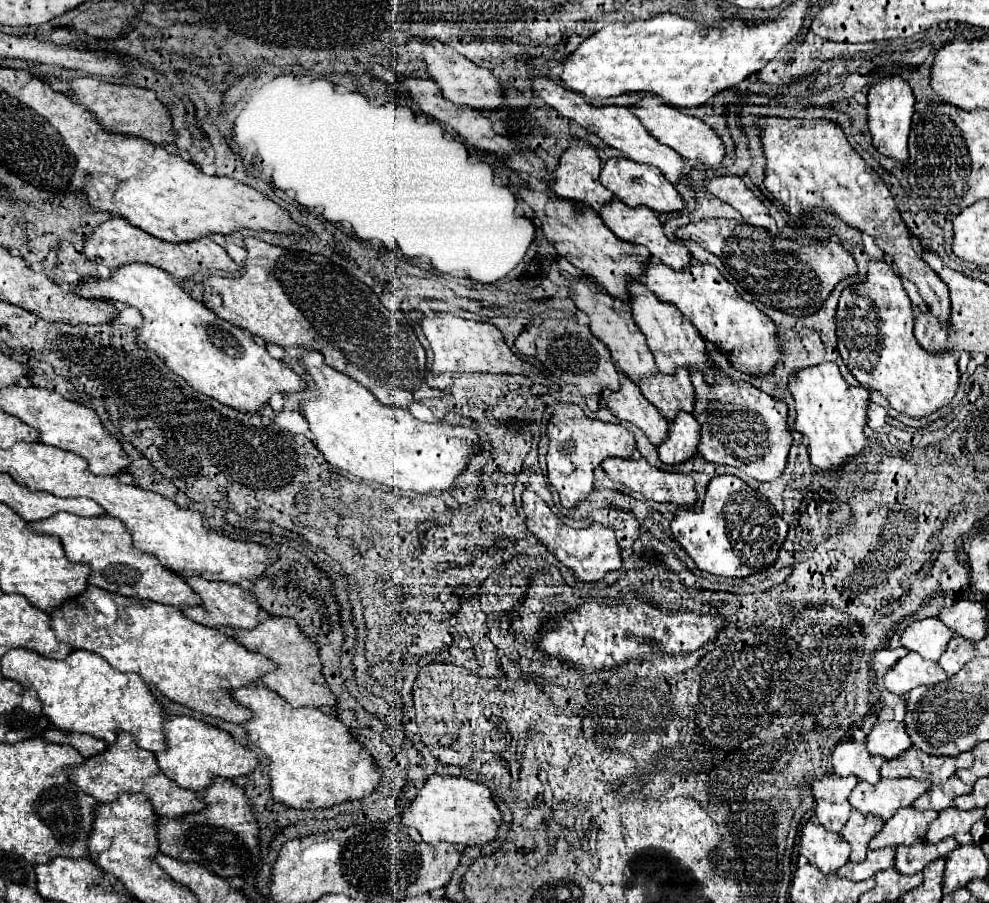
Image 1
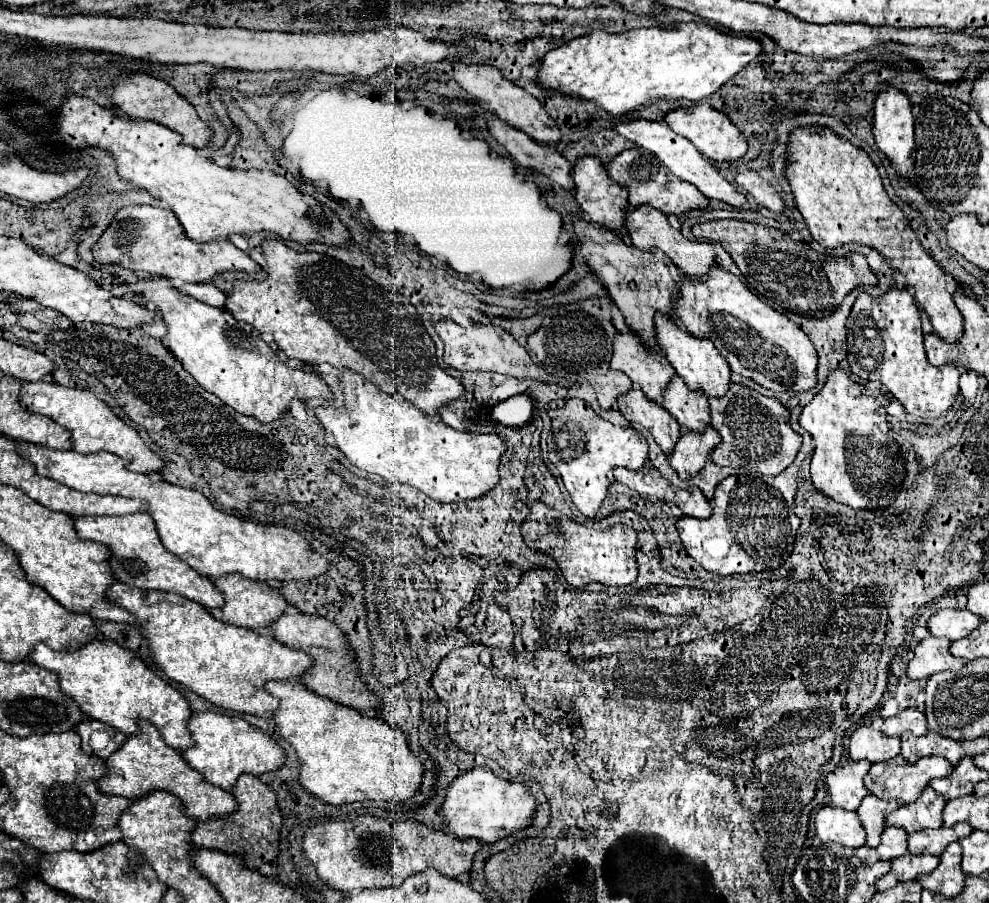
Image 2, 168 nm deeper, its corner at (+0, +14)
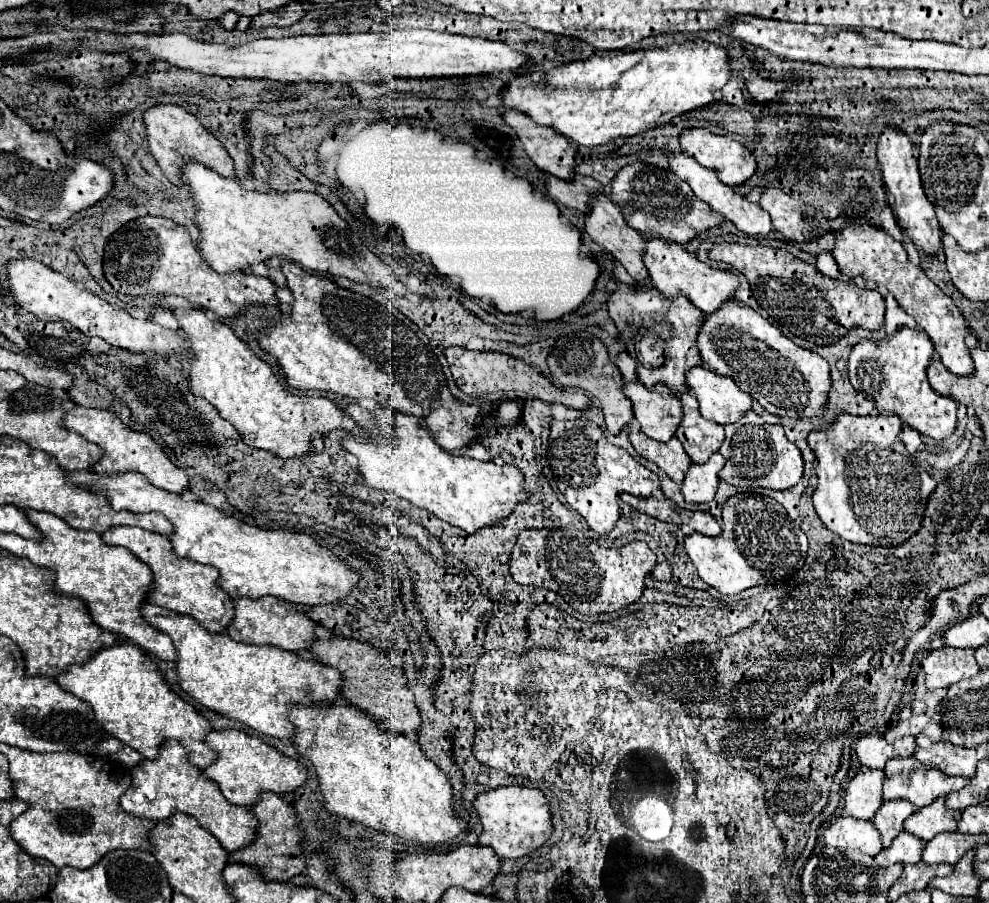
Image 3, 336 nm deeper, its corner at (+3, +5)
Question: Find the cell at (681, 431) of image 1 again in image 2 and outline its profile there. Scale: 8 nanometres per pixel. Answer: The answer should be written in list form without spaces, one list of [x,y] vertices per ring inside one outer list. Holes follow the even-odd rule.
[[[707,428],[703,436],[695,436],[693,432],[683,430],[683,436],[679,438],[679,444],[675,446],[669,462],[681,480],[695,478],[703,470],[705,462],[711,458],[711,452],[719,442],[721,436],[719,432],[715,432],[715,428]]]

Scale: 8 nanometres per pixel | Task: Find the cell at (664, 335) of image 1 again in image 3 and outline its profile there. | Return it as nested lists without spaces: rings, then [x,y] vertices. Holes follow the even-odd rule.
[[[698,365],[688,371],[688,389],[698,399],[700,413],[716,423],[736,423],[738,417],[752,407],[748,393],[742,393],[730,377],[720,377]]]

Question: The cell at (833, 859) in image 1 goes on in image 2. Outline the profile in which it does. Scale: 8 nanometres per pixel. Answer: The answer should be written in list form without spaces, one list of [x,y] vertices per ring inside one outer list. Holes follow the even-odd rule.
[[[825,806],[815,814],[815,834],[821,842],[837,842],[847,848],[865,844],[865,828],[855,812]]]

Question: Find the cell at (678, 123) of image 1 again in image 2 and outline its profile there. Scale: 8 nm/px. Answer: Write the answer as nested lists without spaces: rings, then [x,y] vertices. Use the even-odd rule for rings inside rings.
[[[705,102],[697,104],[695,108],[679,108],[675,112],[669,112],[665,116],[665,122],[667,122],[667,126],[671,126],[671,130],[675,130],[677,134],[681,134],[689,142],[693,142],[693,146],[709,160],[733,162],[733,160],[743,158],[747,152],[747,138],[743,136],[743,132],[737,130],[737,126],[723,112],[713,110]]]

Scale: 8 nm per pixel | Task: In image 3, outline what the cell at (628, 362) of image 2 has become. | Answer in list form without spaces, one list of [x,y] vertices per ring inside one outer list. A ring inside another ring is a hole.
[[[624,379],[624,395],[628,395],[632,401],[634,417],[648,437],[656,441],[668,441],[676,433],[682,407],[672,389],[666,389],[666,385],[648,389],[640,381]]]

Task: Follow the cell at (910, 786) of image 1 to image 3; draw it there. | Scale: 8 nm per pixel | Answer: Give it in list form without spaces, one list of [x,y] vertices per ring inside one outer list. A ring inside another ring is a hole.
[[[906,757],[906,759],[890,759],[888,765],[884,767],[884,801],[890,799],[906,799],[912,801],[912,805],[916,807],[924,807],[930,805],[936,797],[944,797],[950,791],[958,791],[964,785],[968,785],[968,777],[950,777],[940,773],[938,769],[932,769],[928,765],[922,765],[920,761],[916,761],[914,757]]]

